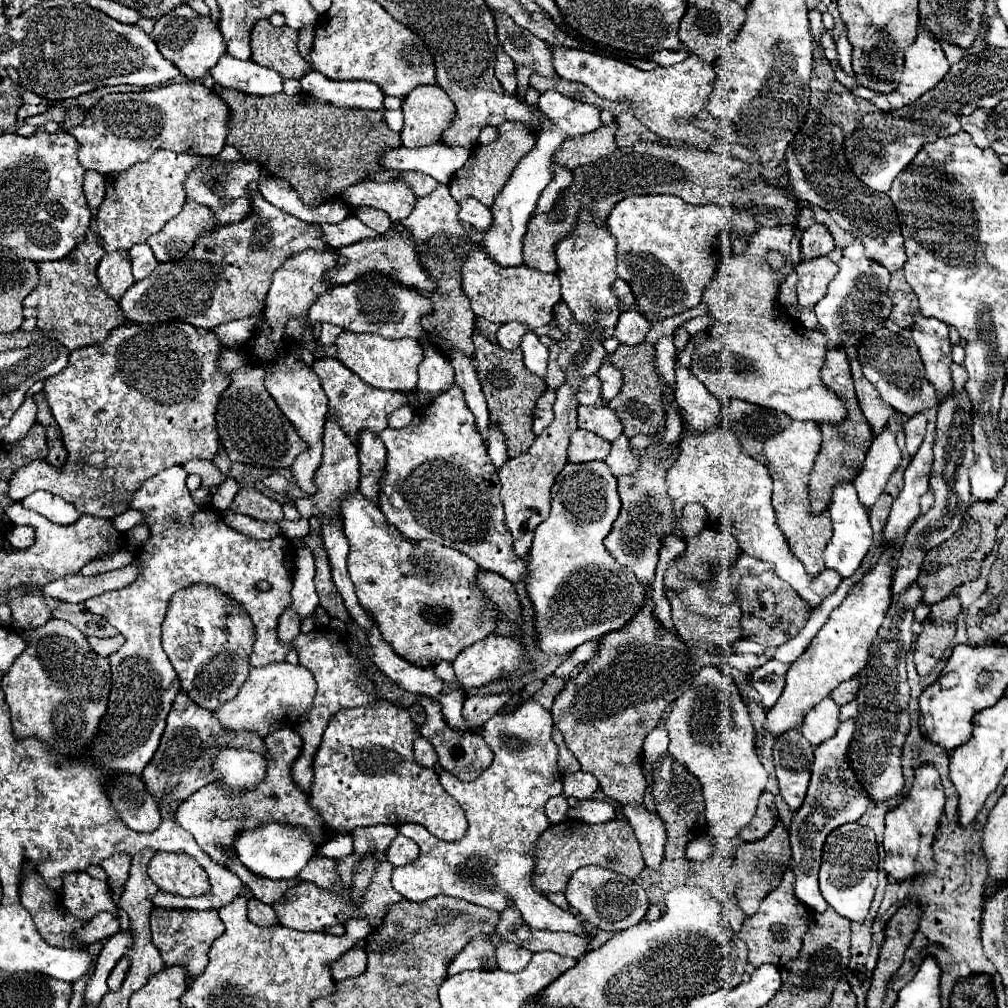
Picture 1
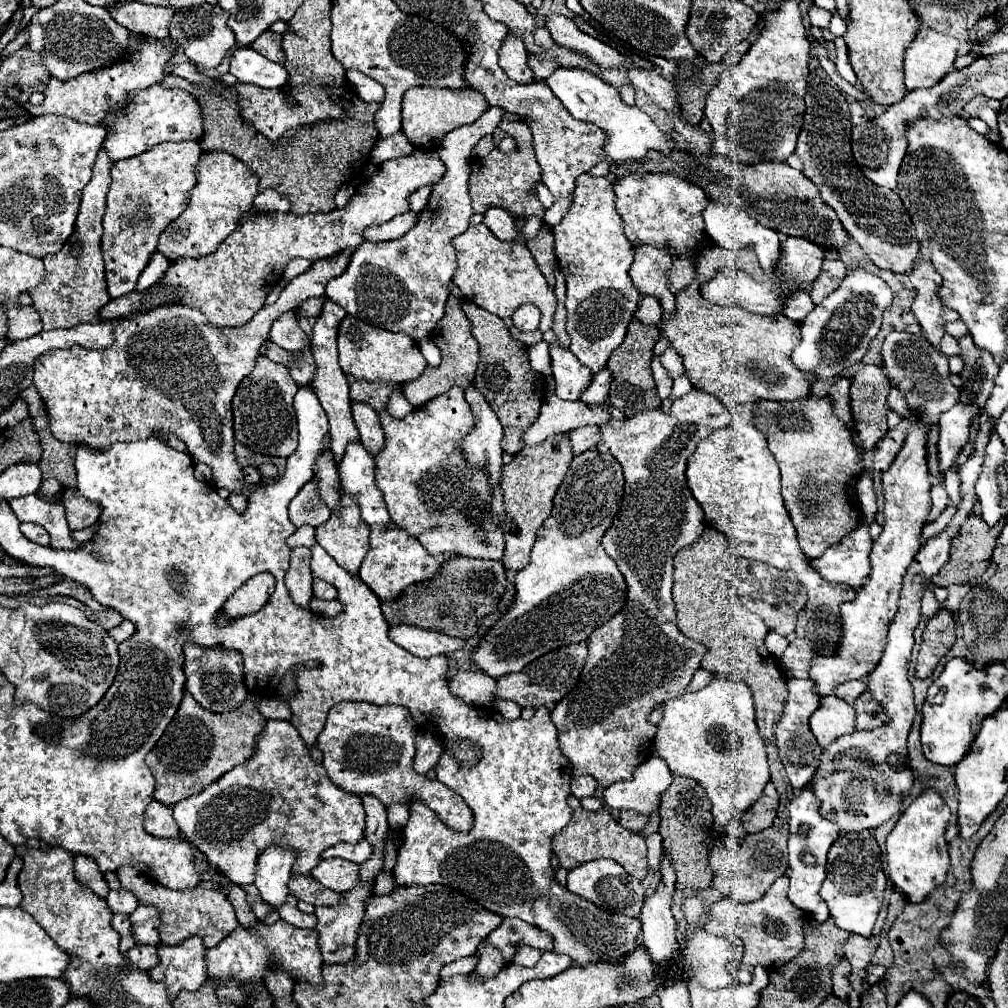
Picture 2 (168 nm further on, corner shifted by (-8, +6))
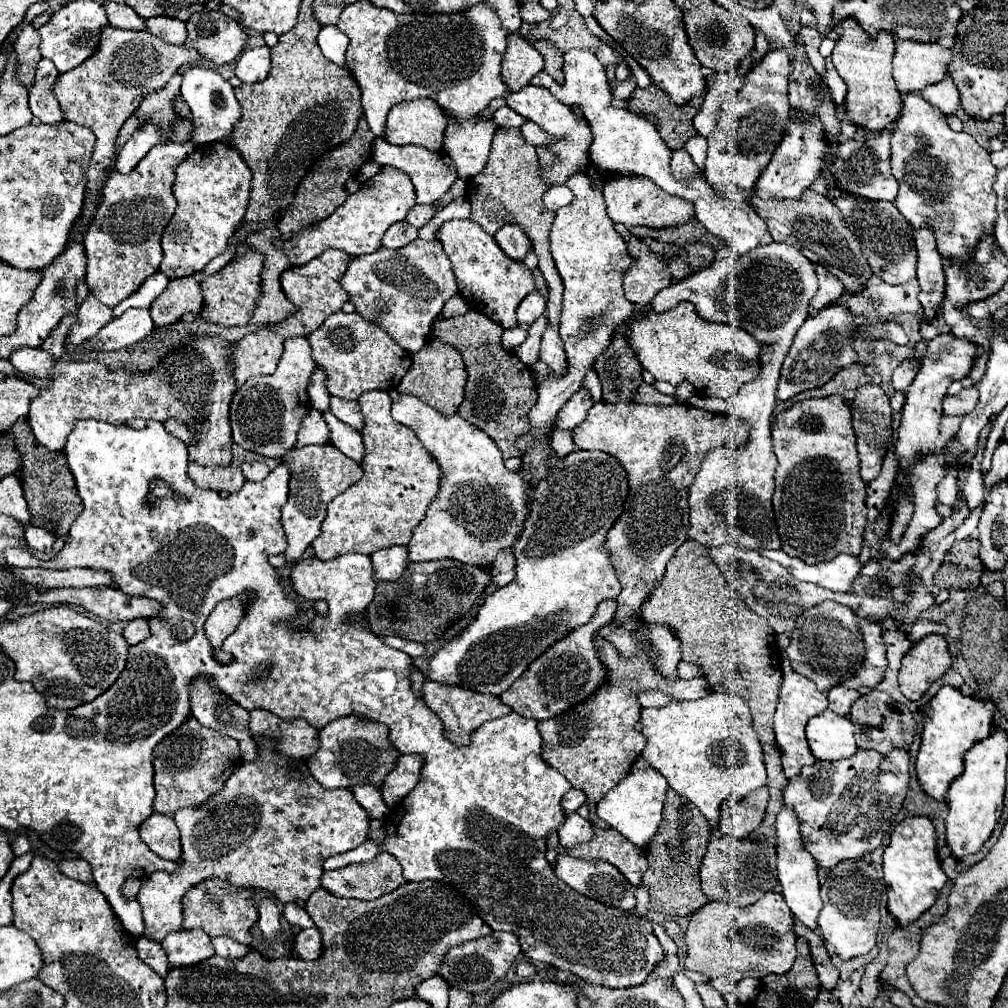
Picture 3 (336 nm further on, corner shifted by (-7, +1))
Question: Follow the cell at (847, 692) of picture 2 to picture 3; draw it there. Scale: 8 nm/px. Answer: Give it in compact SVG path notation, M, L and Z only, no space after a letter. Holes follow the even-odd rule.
M846 685L832 687L832 689L828 691L828 701L830 701L828 709L830 709L830 711L834 711L836 715L846 717L846 715L850 713L852 703L854 703L858 697L860 697L860 693L858 693L856 689L848 689Z

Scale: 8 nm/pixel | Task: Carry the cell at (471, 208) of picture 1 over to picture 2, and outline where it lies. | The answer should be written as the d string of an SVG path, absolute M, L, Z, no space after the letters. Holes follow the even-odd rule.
M489 208L483 214L483 224L499 238L499 240L513 240L519 234L519 228L513 216L503 208Z

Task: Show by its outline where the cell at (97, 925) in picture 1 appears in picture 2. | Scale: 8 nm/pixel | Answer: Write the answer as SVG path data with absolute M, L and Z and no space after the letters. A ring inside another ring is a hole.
M123 888L117 890L117 892L109 892L109 896L107 896L107 906L113 914L129 916L137 908L137 904L139 904L137 898L131 892L123 890Z

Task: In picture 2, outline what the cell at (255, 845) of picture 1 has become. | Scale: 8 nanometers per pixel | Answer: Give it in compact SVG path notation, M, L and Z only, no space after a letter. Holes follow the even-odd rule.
M267 848L267 852L261 852L257 860L255 886L265 902L273 906L281 906L285 902L293 860L297 860L297 852L293 852L293 848Z

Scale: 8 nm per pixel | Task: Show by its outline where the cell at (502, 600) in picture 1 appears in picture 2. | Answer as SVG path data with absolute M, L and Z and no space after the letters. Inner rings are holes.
M453 558L445 568L431 580L411 584L401 592L399 598L381 602L385 620L389 624L413 624L419 628L443 632L455 638L471 638L477 634L475 616L485 616L505 594L505 566L499 560L477 560L477 558Z

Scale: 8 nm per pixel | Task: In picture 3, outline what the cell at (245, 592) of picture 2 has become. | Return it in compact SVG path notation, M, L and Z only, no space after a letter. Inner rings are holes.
M238 595L234 599L222 601L214 607L210 617L206 619L206 635L212 643L216 659L224 664L231 661L231 655L221 650L222 641L236 629L236 625L244 617L244 609L248 603L248 595Z

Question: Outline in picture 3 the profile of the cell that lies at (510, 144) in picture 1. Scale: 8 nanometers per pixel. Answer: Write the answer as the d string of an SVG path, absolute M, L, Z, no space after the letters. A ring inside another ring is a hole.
M498 129L492 141L490 159L486 167L472 179L472 183L468 183L466 197L472 205L470 219L480 223L480 227L488 235L496 235L500 227L514 223L530 237L536 257L538 257L538 267L548 283L546 315L548 315L548 321L556 325L560 321L564 285L560 281L560 275L556 273L556 265L550 255L550 225L554 221L554 211L544 207L544 213L542 213L542 197L548 189L550 189L548 183L542 181L542 171L536 159L536 149L522 139L518 129Z

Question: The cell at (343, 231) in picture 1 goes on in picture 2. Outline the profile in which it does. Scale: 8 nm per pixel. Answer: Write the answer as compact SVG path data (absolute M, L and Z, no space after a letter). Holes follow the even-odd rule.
M405 212L401 216L395 216L393 220L389 220L387 224L379 224L379 226L369 226L365 230L365 240L373 240L373 242L383 242L383 240L395 240L399 236L403 236L409 228L413 228L417 222L417 214L415 212Z

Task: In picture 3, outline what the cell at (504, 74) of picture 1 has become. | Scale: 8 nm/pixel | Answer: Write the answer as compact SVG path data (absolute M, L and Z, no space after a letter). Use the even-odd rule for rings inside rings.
M518 33L508 35L508 47L504 53L502 75L510 91L520 91L530 85L530 79L544 69L542 55L534 49L534 45L520 37Z

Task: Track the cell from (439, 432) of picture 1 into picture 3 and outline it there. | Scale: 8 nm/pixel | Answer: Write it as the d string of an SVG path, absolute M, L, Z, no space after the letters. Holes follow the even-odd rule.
M388 391L362 393L358 405L364 417L364 475L328 505L322 533L312 541L314 555L324 561L346 553L372 555L388 545L408 545L412 529L426 517L426 509L440 485L442 471L430 453L422 449L418 437L408 427L390 417Z

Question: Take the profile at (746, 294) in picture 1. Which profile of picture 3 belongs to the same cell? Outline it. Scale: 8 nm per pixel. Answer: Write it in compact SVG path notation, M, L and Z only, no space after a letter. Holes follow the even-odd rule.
M678 303L664 313L648 309L642 317L632 317L622 323L620 329L624 329L628 345L636 353L642 369L650 371L658 381L672 385L688 381L704 397L730 399L744 383L756 377L760 367L762 347L752 335L732 325L704 321L692 303Z

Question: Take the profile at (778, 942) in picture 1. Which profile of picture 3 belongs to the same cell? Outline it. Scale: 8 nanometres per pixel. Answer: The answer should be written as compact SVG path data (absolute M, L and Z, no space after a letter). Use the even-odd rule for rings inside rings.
M764 893L750 907L728 903L706 903L690 917L684 939L688 943L686 969L704 973L708 979L728 977L734 983L754 977L762 979L770 973L786 973L796 959L796 935L792 931L794 917L780 893Z

